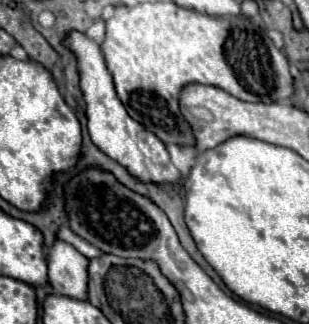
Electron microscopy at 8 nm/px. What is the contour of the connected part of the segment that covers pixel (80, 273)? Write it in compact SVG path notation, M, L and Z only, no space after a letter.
M55 240L53 248L47 252L49 262L49 284L55 294L87 300L87 266L89 260L77 252L71 244Z

